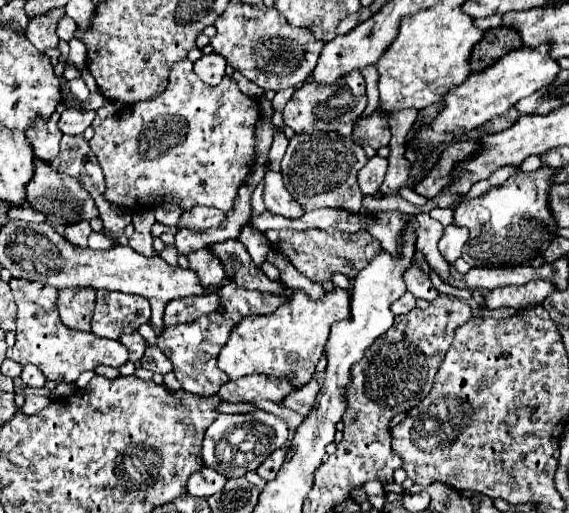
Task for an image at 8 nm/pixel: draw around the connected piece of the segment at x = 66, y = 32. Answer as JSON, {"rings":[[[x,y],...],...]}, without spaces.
{"rings":[[[63,16],[63,18],[57,22],[57,36],[59,36],[61,40],[71,40],[73,34],[75,34],[75,30],[77,30],[77,24],[75,24],[69,16]]]}

